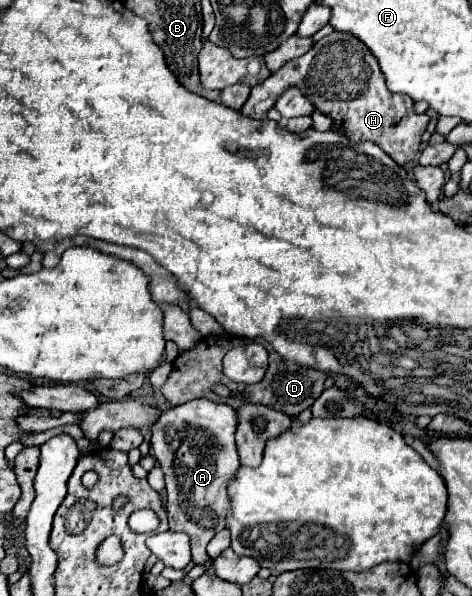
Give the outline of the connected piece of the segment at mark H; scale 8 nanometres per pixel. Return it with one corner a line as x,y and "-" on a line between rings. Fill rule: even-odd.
337,31
327,35
325,39
317,41
305,55
285,63
285,67
281,67
277,73
271,73
271,77
255,85
247,103
241,107
241,113
251,119
265,119
267,111
289,85
301,87
313,105
333,121
333,131
345,133
353,141
371,141
379,145
399,165
405,165
415,157
421,135
429,123
429,115
415,113
411,97
389,93
377,59
369,53
369,49
365,49
365,45
361,45
361,41
-
335,35
343,37
329,39
-
331,73
337,73
335,79

